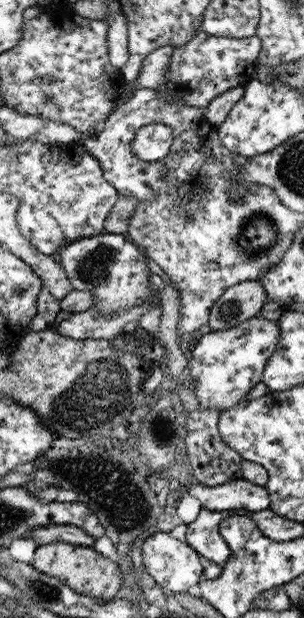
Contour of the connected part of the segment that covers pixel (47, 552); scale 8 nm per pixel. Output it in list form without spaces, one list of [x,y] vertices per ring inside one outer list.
[[[50,543],[38,546],[31,565],[34,569],[57,578],[76,593],[85,596],[102,598],[106,601],[119,595],[122,590],[122,573],[118,564],[102,557],[93,547],[70,545],[68,543]]]

